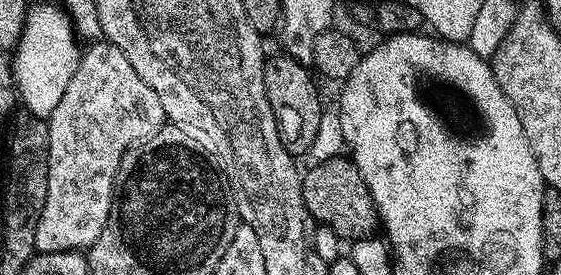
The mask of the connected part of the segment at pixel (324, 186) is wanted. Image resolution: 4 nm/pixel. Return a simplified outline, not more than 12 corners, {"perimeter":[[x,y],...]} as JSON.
{"perimeter":[[347,156],[308,167],[300,190],[317,224],[365,236],[366,190]]}

